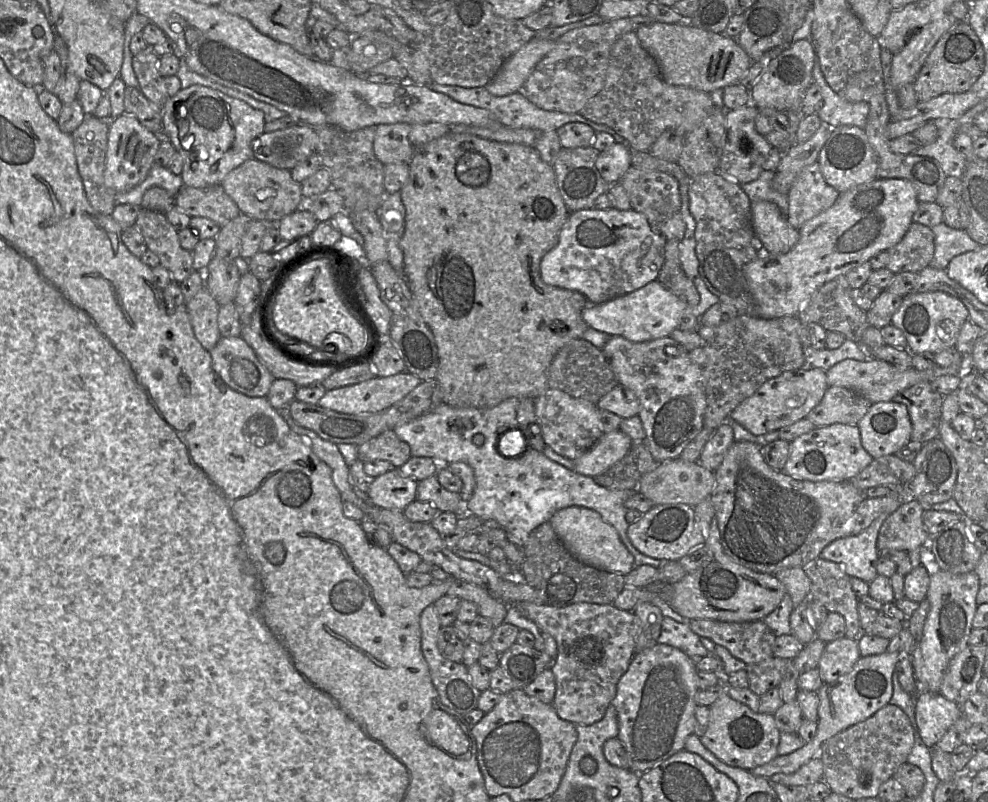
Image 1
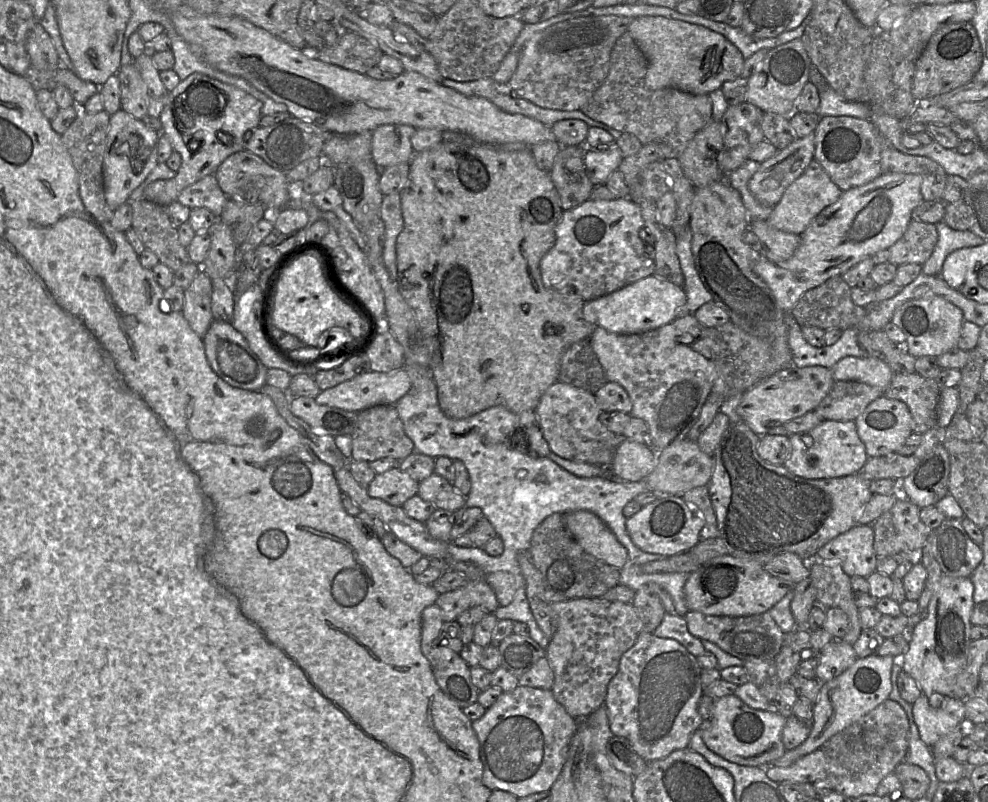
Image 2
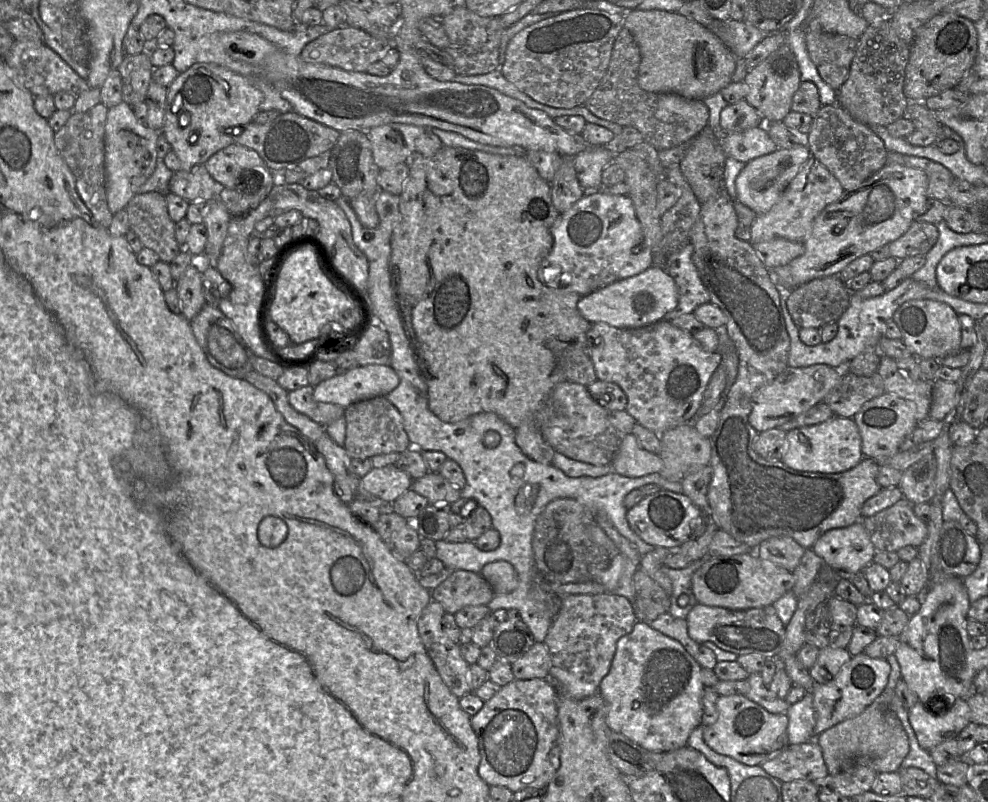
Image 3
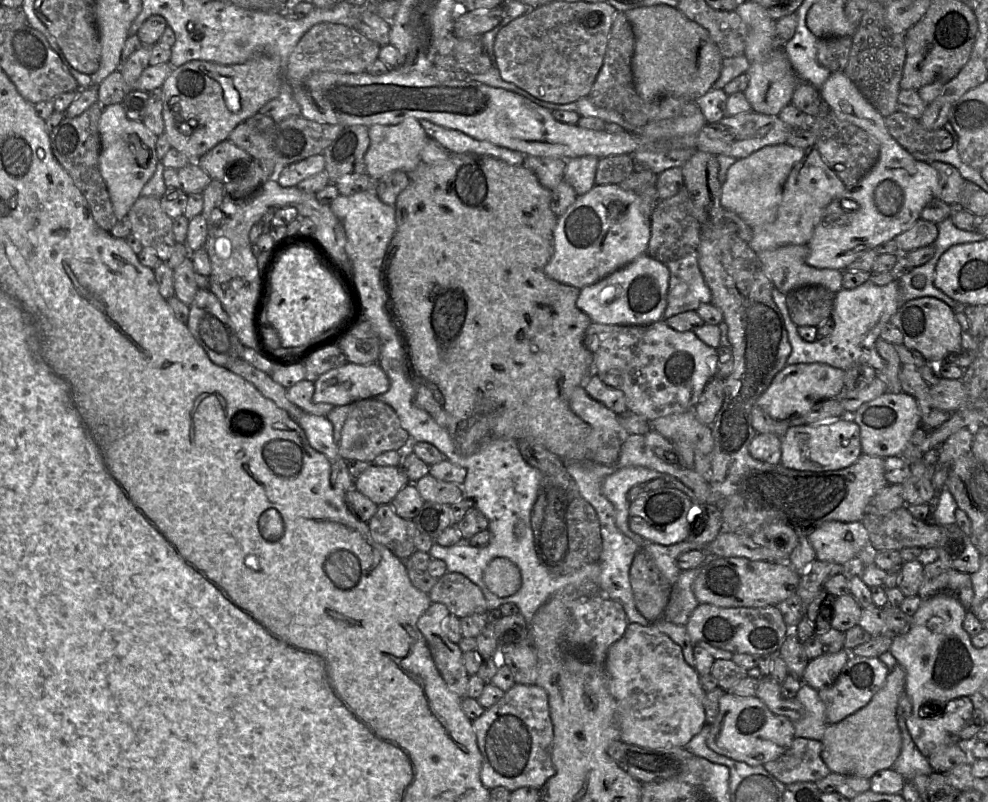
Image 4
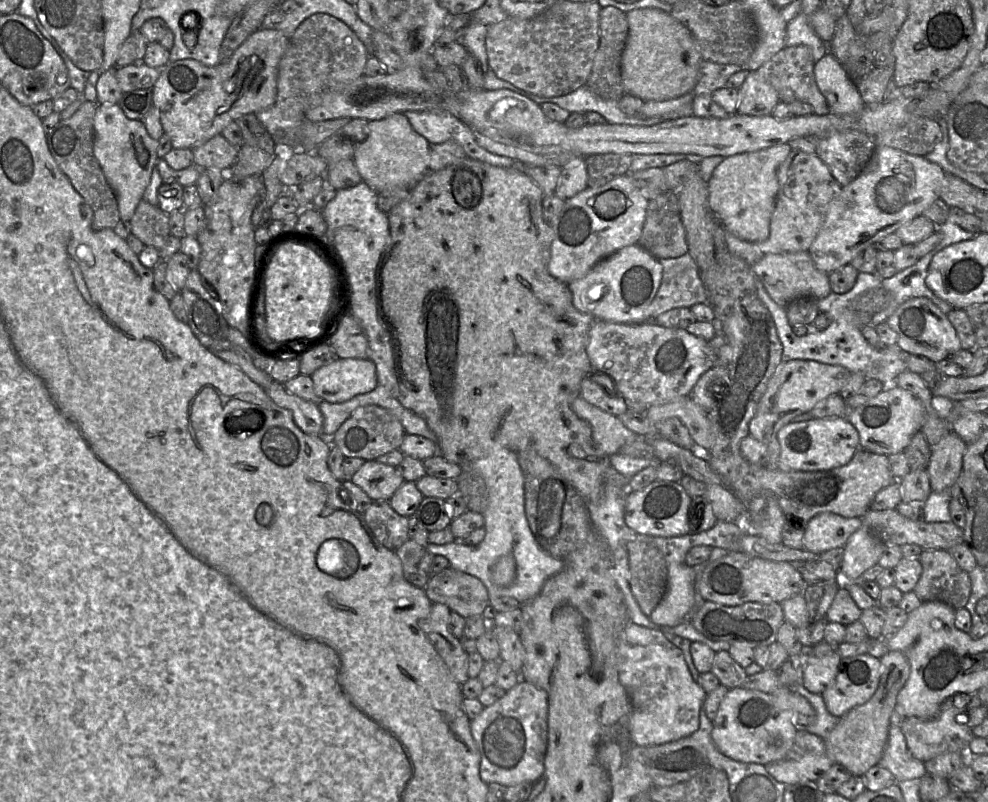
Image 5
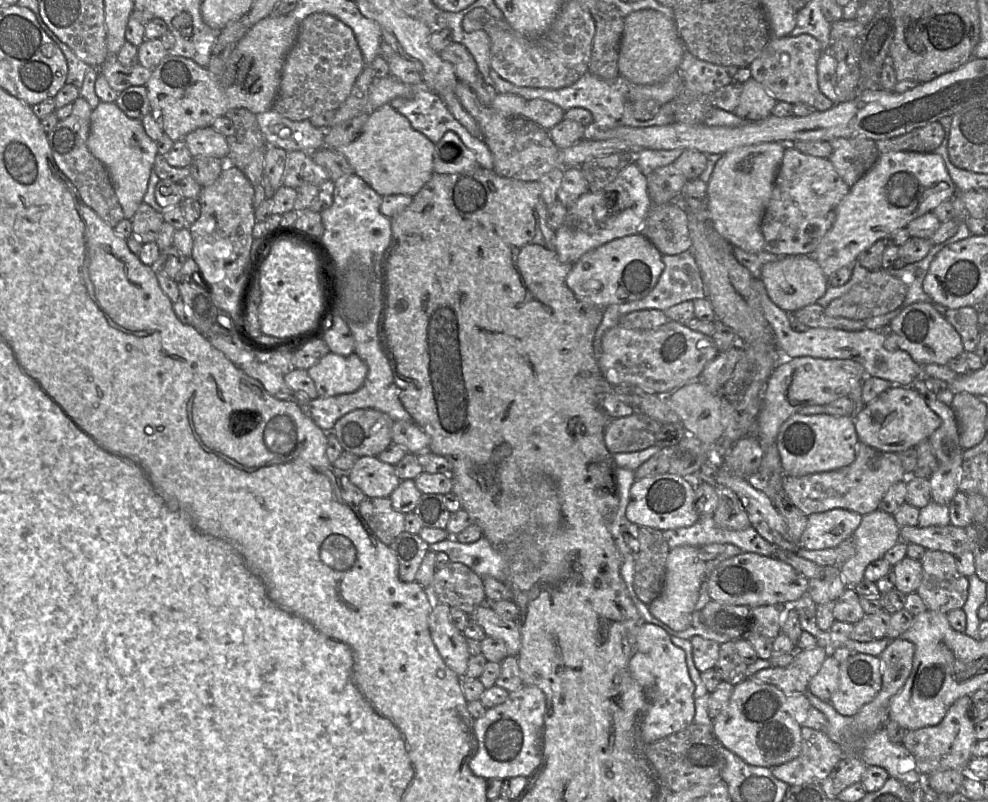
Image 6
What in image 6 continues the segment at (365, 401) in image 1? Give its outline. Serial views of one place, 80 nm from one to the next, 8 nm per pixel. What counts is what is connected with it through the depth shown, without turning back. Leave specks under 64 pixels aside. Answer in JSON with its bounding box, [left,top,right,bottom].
[307,352,368,397]

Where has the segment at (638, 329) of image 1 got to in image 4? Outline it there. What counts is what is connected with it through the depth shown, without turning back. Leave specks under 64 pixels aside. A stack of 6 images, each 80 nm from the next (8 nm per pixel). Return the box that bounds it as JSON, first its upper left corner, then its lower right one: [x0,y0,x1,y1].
[576,254,669,325]

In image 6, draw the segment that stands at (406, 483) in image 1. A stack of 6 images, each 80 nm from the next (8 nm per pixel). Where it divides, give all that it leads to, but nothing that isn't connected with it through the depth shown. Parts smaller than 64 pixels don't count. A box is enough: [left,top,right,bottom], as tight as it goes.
[347,456,401,497]

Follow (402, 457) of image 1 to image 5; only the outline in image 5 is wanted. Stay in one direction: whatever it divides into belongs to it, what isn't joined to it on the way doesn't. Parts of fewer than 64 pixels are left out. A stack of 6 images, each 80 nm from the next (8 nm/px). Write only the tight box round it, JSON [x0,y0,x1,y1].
[328,405,406,461]

